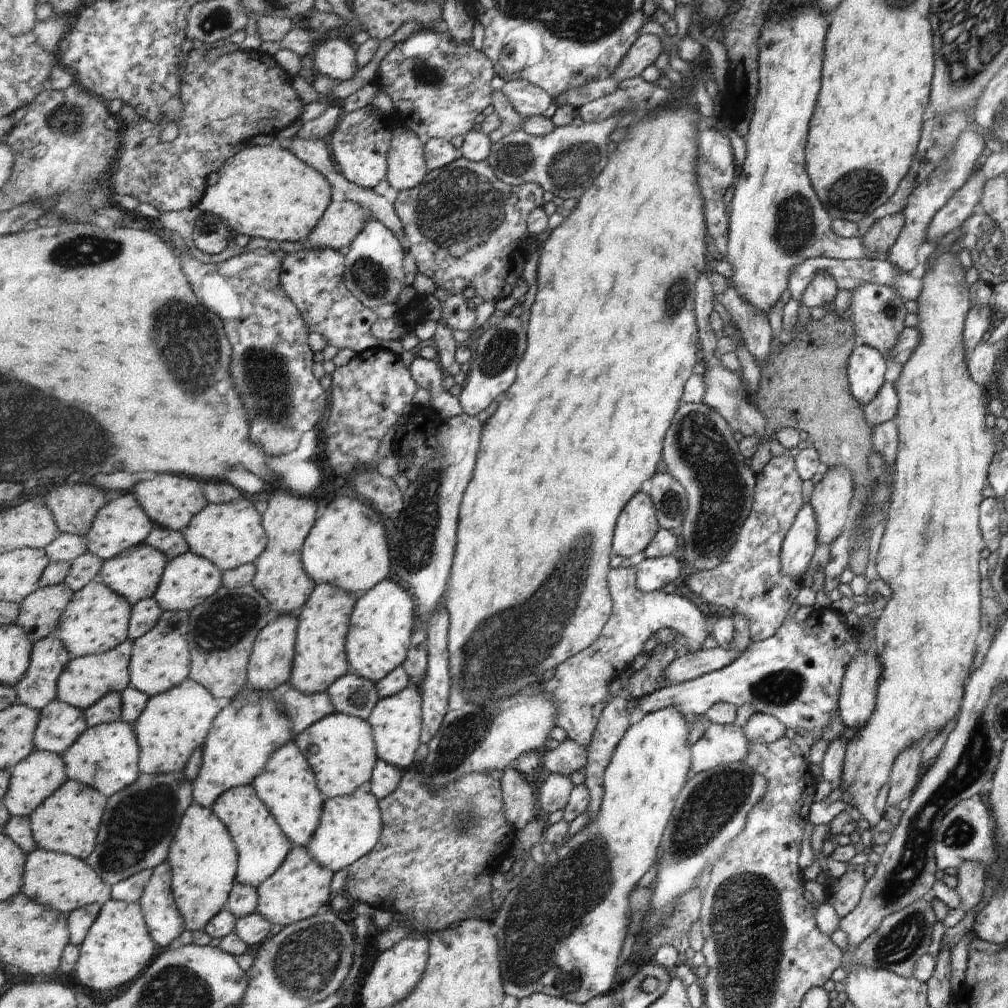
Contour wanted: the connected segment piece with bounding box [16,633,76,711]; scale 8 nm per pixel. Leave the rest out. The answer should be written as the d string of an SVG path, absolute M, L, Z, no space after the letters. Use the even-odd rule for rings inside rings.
M56 633L35 642L28 672L16 684L20 702L42 711L56 701L60 676L75 657Z

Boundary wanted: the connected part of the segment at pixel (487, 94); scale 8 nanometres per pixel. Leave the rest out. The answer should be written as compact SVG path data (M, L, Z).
M423 27L386 54L375 82L381 92L392 98L398 120L427 144L435 138L453 140L473 131L475 118L493 104L491 80L496 76L495 66L482 49L455 42L448 30Z

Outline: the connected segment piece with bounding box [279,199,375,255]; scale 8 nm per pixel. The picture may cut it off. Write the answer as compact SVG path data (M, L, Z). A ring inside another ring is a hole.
M351 200L332 201L316 229L303 244L284 242L279 244L279 248L287 255L301 252L305 248L315 248L315 246L346 251L355 242L355 238L365 230L371 218L375 216L367 208Z

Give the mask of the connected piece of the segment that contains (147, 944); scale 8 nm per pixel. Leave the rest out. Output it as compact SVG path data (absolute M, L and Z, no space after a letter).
M112 898L103 905L80 948L76 970L78 980L85 987L107 992L136 980L153 962L157 943L149 932L140 903L128 903Z

